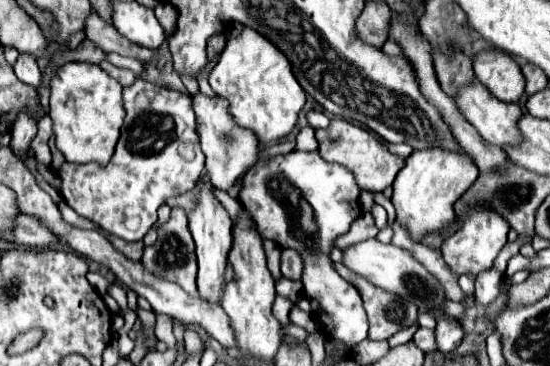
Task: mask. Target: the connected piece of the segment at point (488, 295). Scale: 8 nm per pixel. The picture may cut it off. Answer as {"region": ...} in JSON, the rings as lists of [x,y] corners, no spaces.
{"region":[[[495,267],[479,273],[475,279],[475,301],[481,305],[489,305],[503,291],[503,285],[505,277]]]}

